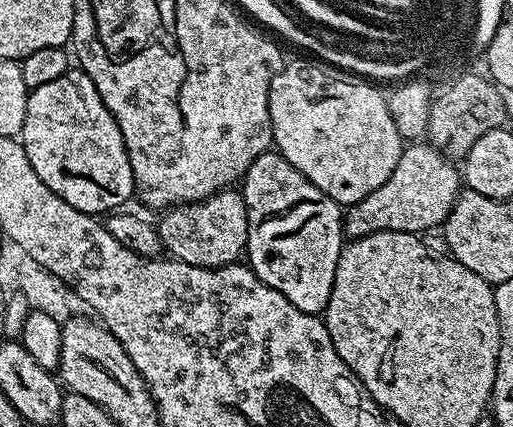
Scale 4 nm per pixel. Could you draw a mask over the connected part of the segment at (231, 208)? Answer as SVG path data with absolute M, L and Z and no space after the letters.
M239 189L220 190L201 202L165 209L159 218L160 245L175 261L213 268L231 266L239 263L247 251L248 213Z

